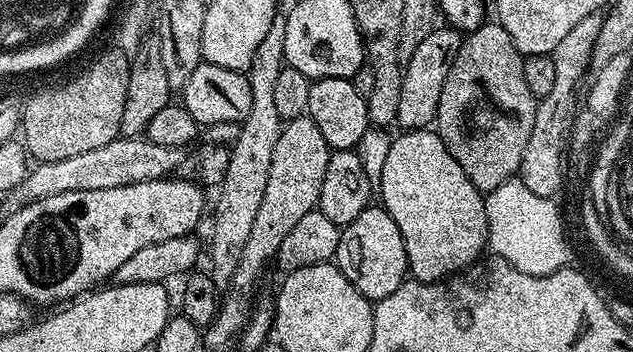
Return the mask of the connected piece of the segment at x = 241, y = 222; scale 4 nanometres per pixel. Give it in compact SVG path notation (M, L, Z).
M277 17L255 50L254 59L247 70L251 85L251 113L247 113L247 117L241 120L239 124L241 132L238 133L237 140L231 143L227 173L216 192L218 195L217 208L213 211L213 240L207 243L207 259L209 255L209 263L213 266L210 275L219 291L229 288L247 237L250 236L251 225L254 224L259 203L266 192L275 143L279 140L283 126L281 115L275 109L274 86L281 69L286 66L283 53L284 36L284 18Z

